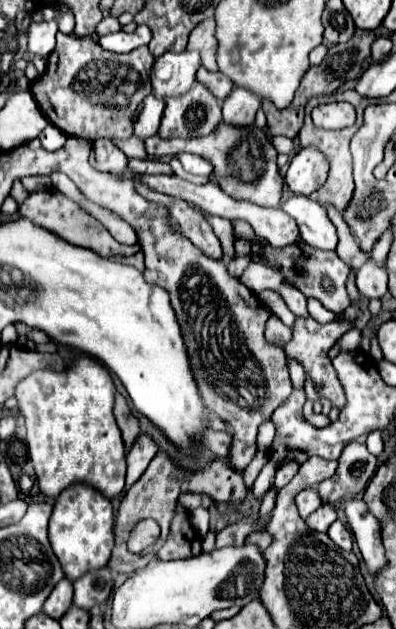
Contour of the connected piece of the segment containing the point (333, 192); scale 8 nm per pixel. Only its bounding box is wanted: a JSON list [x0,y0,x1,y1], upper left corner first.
[311,98,369,212]

